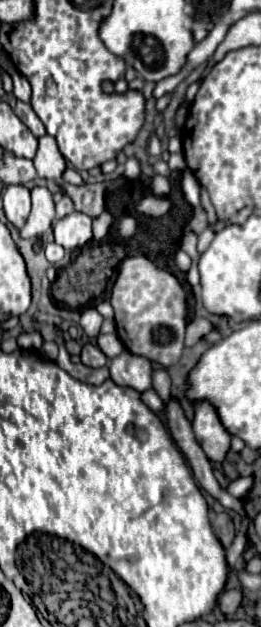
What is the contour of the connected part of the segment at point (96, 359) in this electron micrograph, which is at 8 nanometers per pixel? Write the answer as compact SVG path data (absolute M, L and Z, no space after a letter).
M87 343L81 351L81 361L87 365L87 367L103 367L107 363L107 357L101 353L101 349L93 343Z

